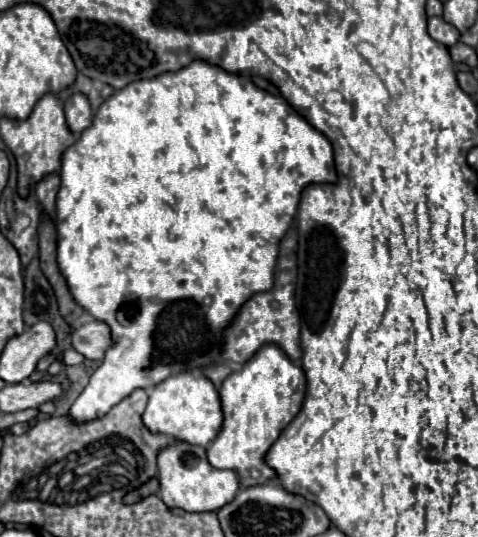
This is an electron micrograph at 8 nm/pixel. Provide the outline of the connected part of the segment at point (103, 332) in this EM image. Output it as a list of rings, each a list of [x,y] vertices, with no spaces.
[[[100,321],[86,323],[72,333],[72,347],[92,361],[102,361],[110,345],[112,345],[110,329],[106,323],[100,323]]]

